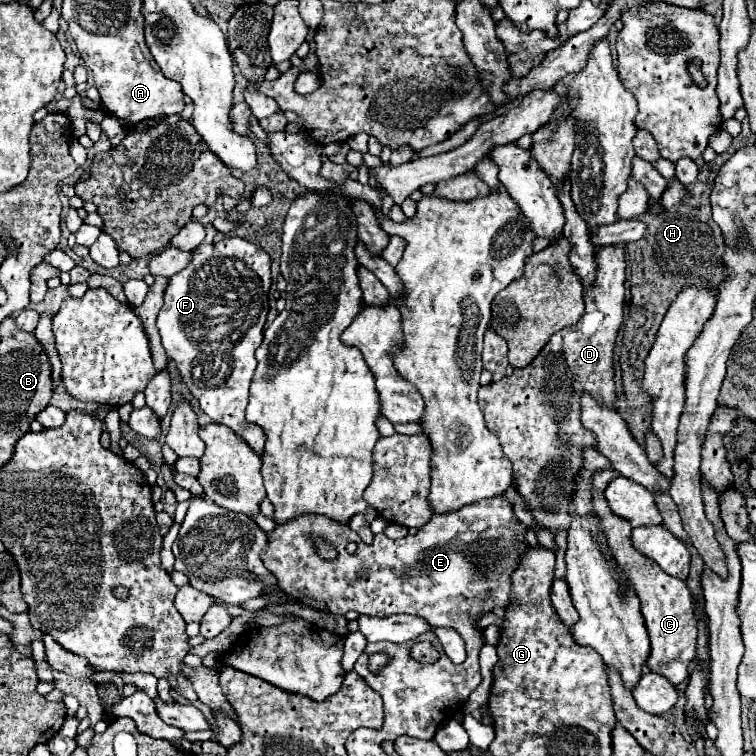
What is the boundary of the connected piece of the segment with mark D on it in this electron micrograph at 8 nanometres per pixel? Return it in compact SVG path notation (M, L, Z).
M608 245L596 253L598 273L592 291L584 293L586 313L576 325L564 327L550 337L546 347L536 355L536 359L522 369L514 369L510 377L496 383L480 387L478 405L484 413L486 427L500 441L504 455L514 465L514 485L518 495L528 503L536 525L548 527L556 537L558 531L568 533L572 515L568 515L568 503L572 501L572 487L576 487L576 475L580 473L580 463L584 459L584 447L596 449L596 437L584 425L580 425L580 395L590 393L600 405L614 405L616 385L614 385L614 345L622 325L624 309L624 281L626 281L626 261L622 245Z

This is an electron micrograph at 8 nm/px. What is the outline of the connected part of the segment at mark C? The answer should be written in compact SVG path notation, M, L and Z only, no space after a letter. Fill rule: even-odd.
M598 471L592 475L592 511L600 517L600 527L608 539L608 547L612 551L612 557L618 561L618 565L626 571L628 579L632 581L632 587L640 599L640 611L650 635L650 657L648 667L654 673L660 673L668 677L674 685L682 683L688 677L688 665L696 657L696 615L692 597L688 591L688 585L682 579L676 579L668 575L666 571L660 571L652 559L640 555L636 547L632 547L632 525L626 519L620 519L612 513L608 507L608 501L604 499L604 487L610 483L610 479L616 477L616 471Z

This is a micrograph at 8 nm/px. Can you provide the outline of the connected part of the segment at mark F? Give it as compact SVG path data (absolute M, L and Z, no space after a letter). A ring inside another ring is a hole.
M226 237L226 239L222 239L222 241L218 243L201 243L193 250L192 263L190 263L186 269L182 269L180 273L176 273L176 275L170 277L168 287L166 287L166 293L164 293L164 305L162 305L160 313L158 313L158 331L160 331L160 335L162 335L162 345L164 345L166 353L168 353L168 359L172 359L172 361L176 363L176 367L178 367L178 371L180 371L180 375L182 375L182 381L186 383L186 387L190 389L190 393L198 399L200 409L202 409L214 423L220 423L220 425L226 425L226 427L234 429L258 455L264 453L264 433L262 433L260 427L256 427L254 423L248 423L248 421L246 421L244 409L246 409L246 403L248 403L250 379L252 379L252 375L254 375L254 371L256 371L256 365L258 365L258 363L256 363L256 357L254 357L254 351L256 351L258 345L262 343L262 331L264 331L264 323L266 323L266 315L268 315L268 291L270 291L270 285L272 285L272 277L270 277L270 255L268 255L264 249L260 249L258 245L254 245L254 243L250 243L250 241L244 241L244 239L240 239L240 237ZM220 257L222 257L222 271L216 273L216 275L214 275L214 273L212 273L212 275L202 275L206 269L210 269L210 267L202 267L202 265L212 259L212 265L216 263L216 267L218 267L218 259L220 259Z

